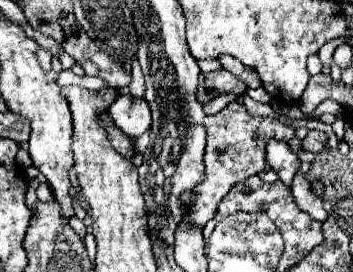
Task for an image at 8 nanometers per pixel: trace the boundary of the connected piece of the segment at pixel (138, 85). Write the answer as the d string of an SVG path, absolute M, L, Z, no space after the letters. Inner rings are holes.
M136 59L132 63L132 83L128 85L130 87L130 93L136 95L136 97L142 97L144 95L144 77L142 77L142 71L140 71L140 64Z

